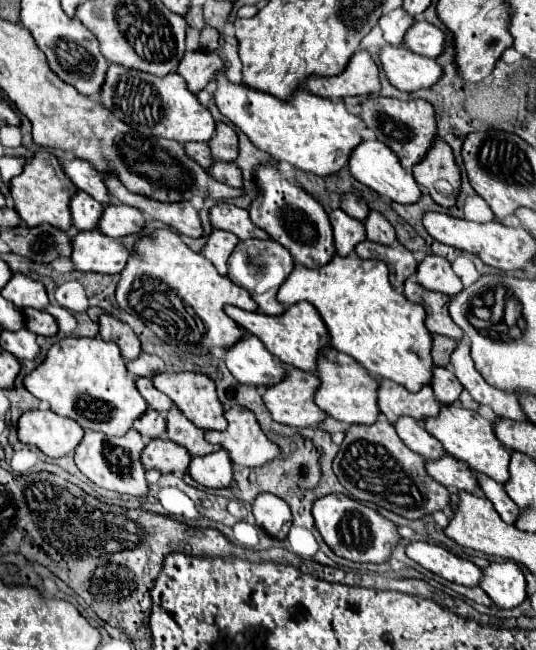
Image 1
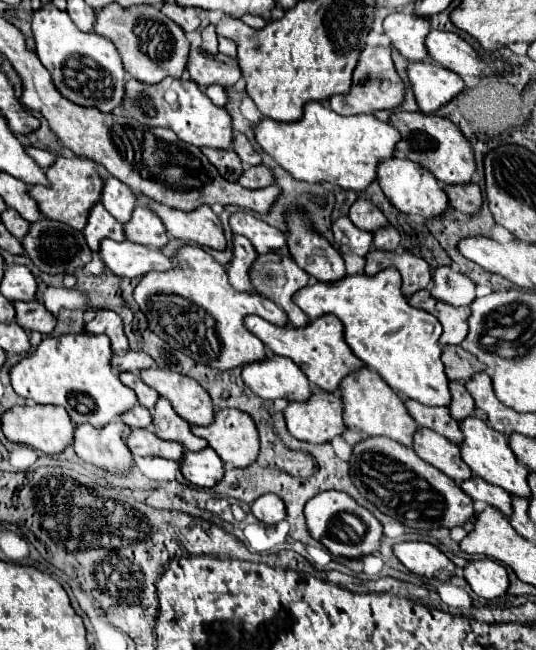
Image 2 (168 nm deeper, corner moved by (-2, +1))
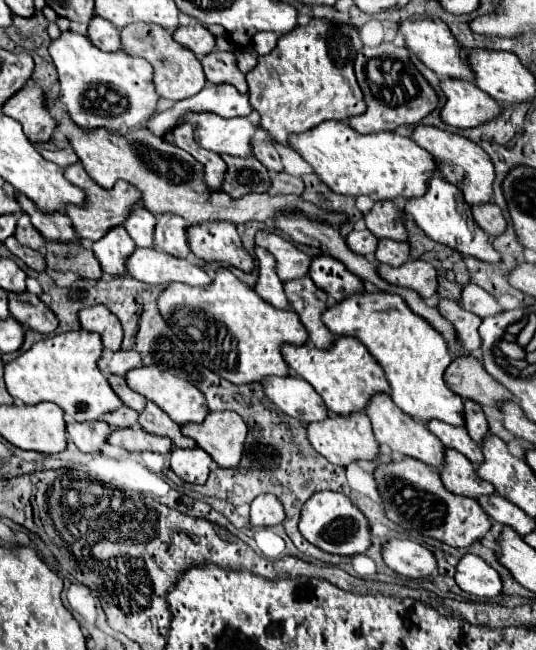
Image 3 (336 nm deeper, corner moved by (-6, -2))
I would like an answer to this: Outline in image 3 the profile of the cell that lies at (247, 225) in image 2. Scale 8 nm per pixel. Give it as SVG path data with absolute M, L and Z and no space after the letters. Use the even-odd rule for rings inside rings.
M259 230L255 234L255 244L263 246L265 250L269 250L275 256L277 262L277 276L281 280L291 280L291 278L301 278L307 274L311 258L301 252L299 248L295 248L289 240L285 240L283 236L275 234L275 232L267 232L267 230Z

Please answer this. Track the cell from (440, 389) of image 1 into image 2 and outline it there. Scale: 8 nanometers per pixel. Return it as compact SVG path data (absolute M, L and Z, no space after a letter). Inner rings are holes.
M461 381L449 383L449 389L451 389L451 395L453 395L451 405L449 405L449 411L451 411L453 419L461 423L465 417L469 417L469 415L473 413L475 401L473 401L473 397L469 395L469 391L465 389L465 383L461 383Z

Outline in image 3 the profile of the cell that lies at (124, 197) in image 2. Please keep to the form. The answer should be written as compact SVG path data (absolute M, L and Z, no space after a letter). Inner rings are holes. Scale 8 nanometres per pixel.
M139 202L131 206L131 210L125 216L123 228L129 232L129 236L135 240L137 246L153 248L153 228L155 228L157 218Z

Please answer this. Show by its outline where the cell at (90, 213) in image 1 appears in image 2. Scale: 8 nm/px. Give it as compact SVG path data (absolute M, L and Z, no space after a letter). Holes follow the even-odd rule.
M97 203L91 209L89 221L87 221L87 227L85 227L83 233L85 233L87 245L93 253L99 253L99 243L103 239L113 239L113 241L123 241L125 239L123 225L119 221L115 221L113 215L101 203Z

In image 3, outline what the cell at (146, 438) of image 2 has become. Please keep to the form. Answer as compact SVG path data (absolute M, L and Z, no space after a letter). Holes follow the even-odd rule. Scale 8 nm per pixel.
M123 428L115 430L109 438L109 444L121 446L131 452L159 452L169 456L173 450L173 442L163 436L153 436L143 428Z

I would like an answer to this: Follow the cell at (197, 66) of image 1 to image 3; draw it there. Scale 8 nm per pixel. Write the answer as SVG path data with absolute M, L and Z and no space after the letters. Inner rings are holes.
M211 52L201 60L209 84L233 84L241 94L247 94L245 74L235 64L233 52Z

